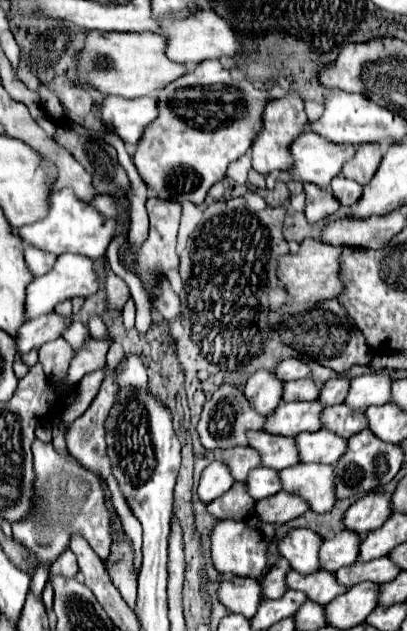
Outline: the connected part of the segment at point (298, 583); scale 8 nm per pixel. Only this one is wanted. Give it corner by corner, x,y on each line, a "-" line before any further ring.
294,571
286,573
286,587
294,591
302,591
308,599
320,605
328,605
332,599
338,595
346,593
348,589
342,587
332,573
326,571
316,571
310,575
300,575

